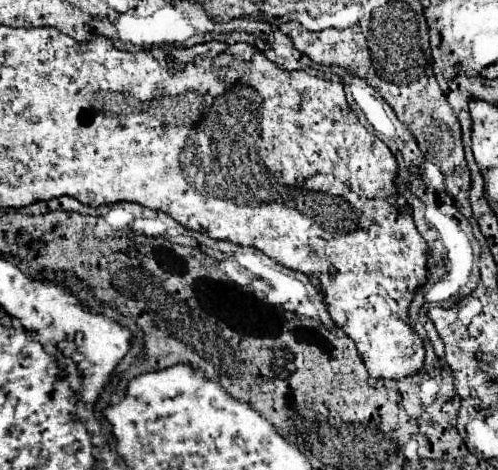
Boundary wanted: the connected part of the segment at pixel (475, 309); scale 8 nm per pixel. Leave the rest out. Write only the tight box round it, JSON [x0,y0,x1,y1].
[457,295,482,325]

